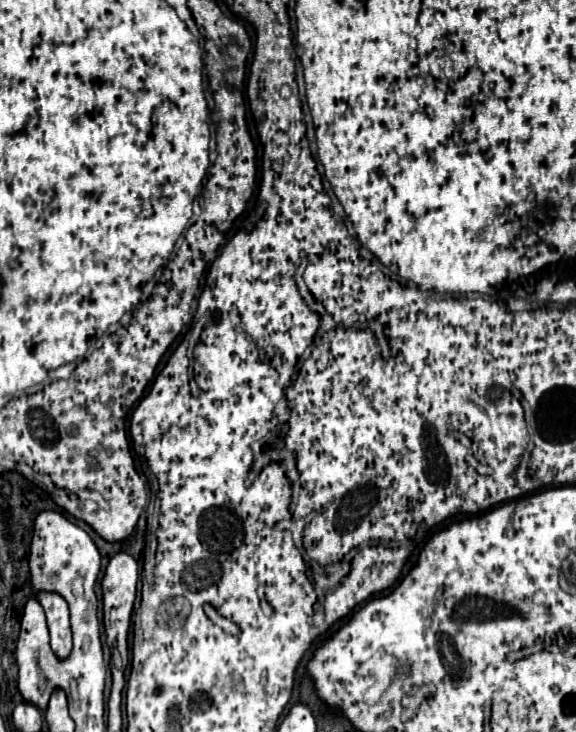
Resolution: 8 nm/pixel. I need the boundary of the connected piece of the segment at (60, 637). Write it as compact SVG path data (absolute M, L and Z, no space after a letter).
M40 592L38 600L46 610L52 650L60 658L68 658L68 652L71 652L72 649L68 604L64 602L62 596L58 596L54 592Z

